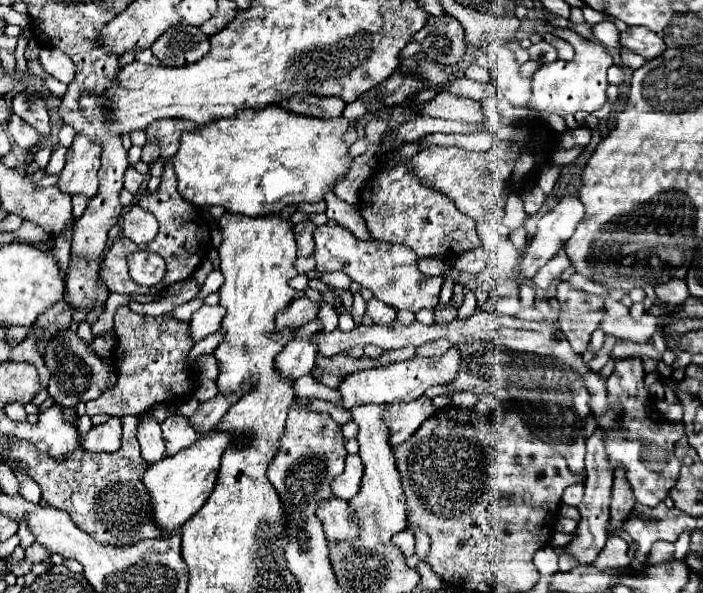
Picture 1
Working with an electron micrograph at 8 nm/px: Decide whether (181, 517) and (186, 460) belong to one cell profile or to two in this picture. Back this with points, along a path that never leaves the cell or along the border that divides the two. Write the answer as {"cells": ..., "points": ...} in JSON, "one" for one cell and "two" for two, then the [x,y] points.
{"cells":"one","points":[[181,489]]}

